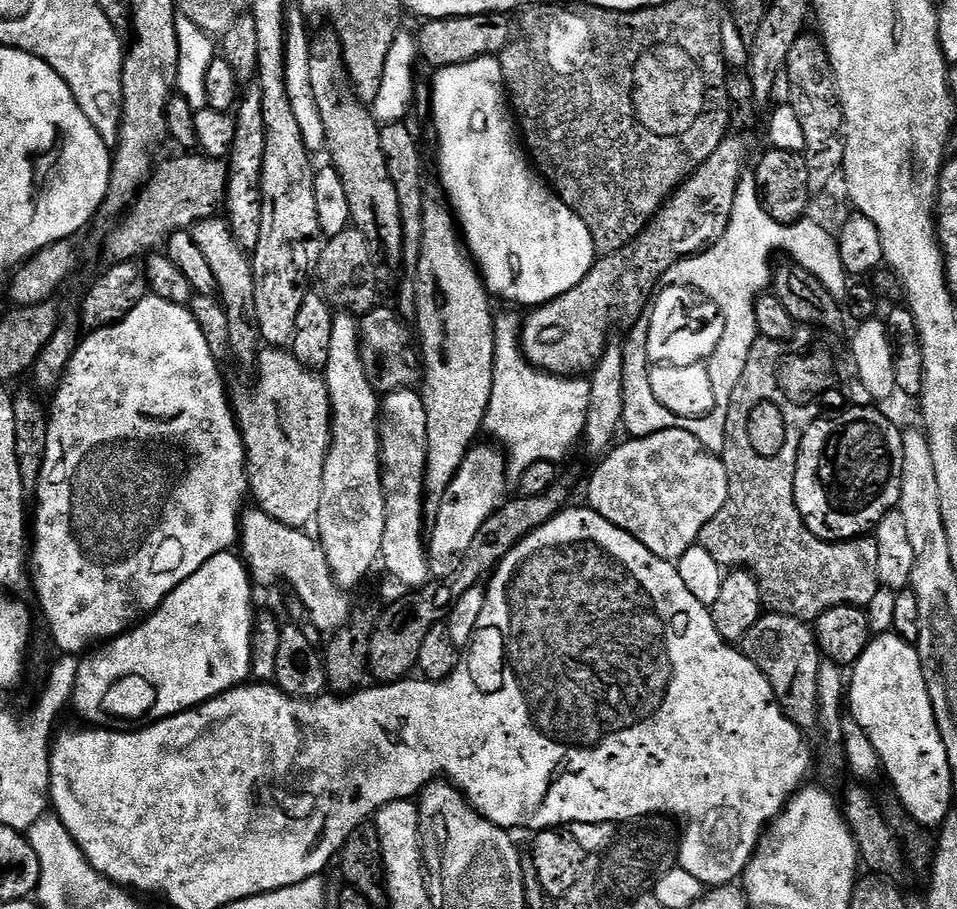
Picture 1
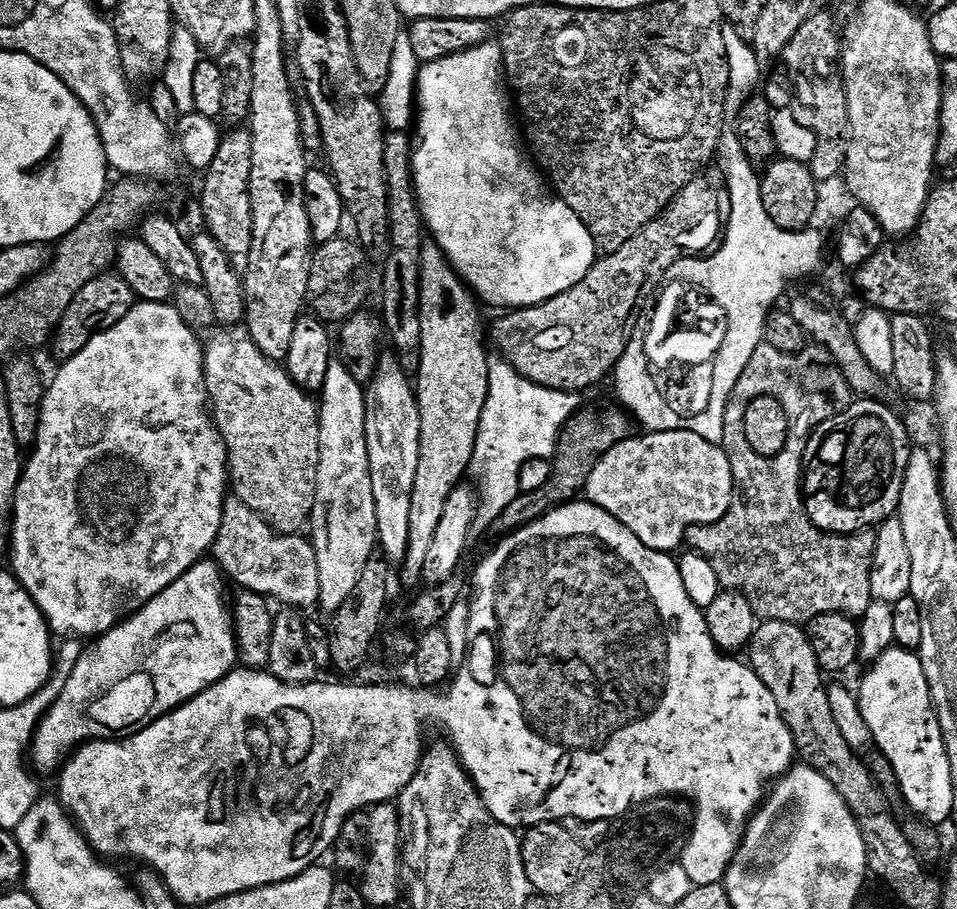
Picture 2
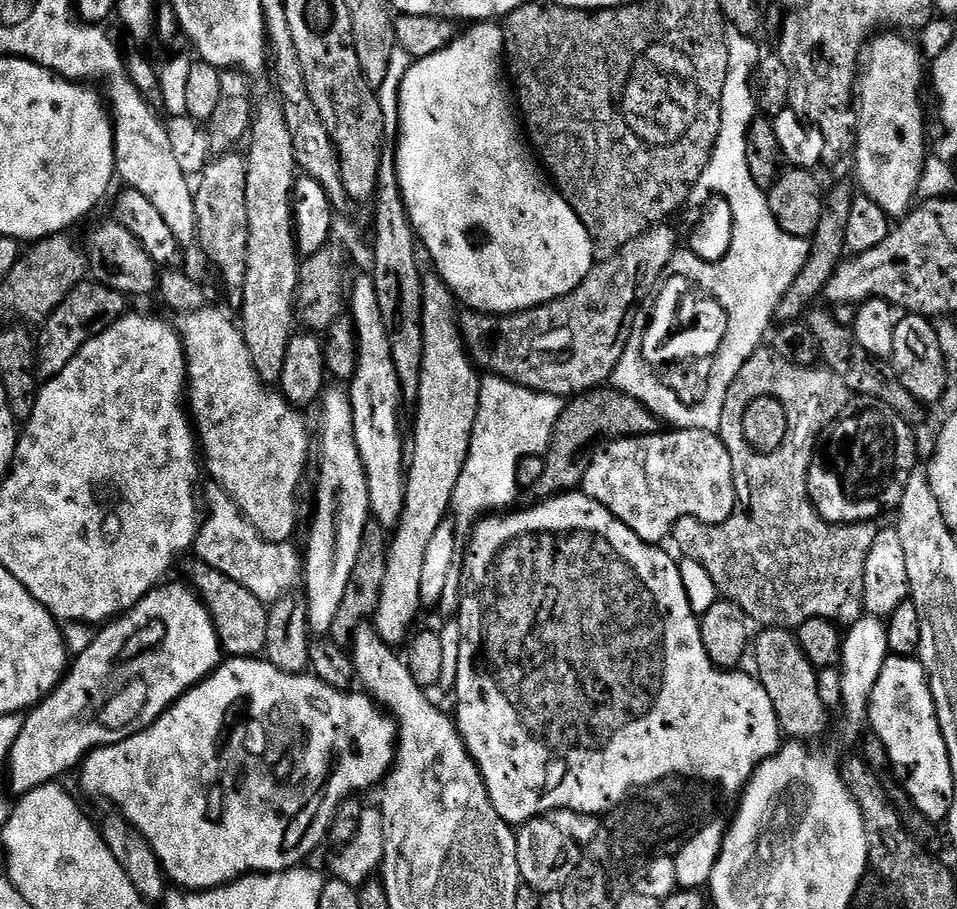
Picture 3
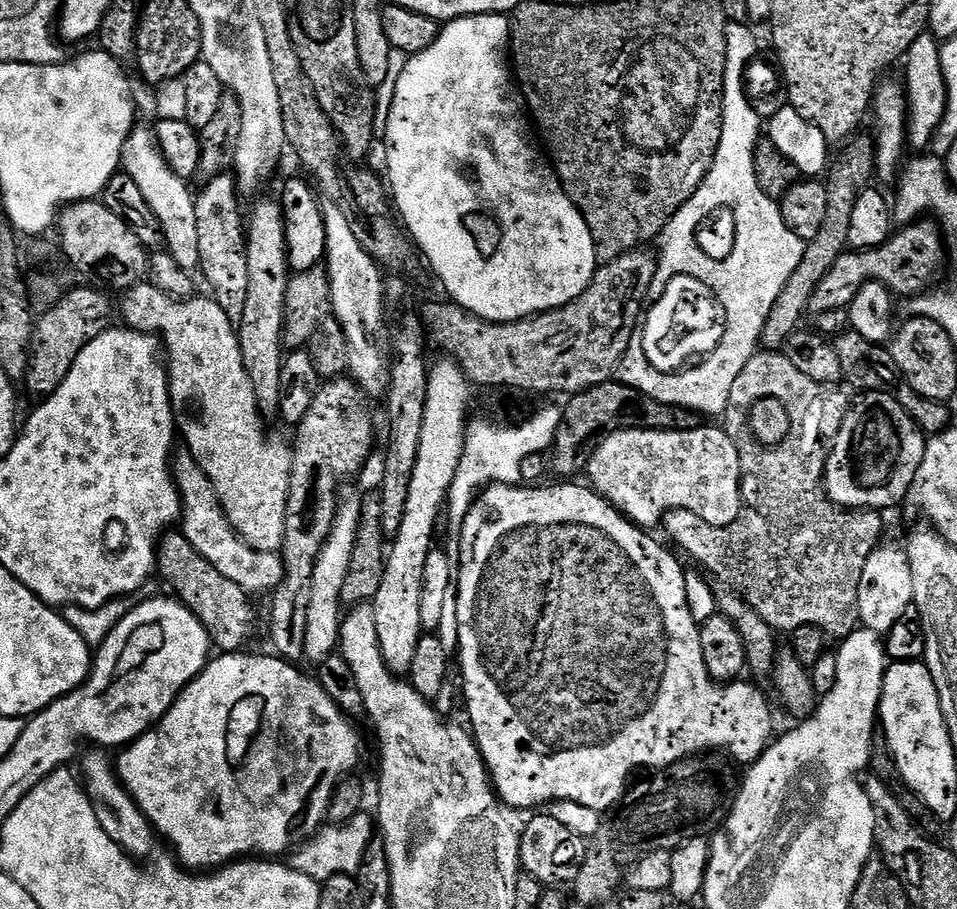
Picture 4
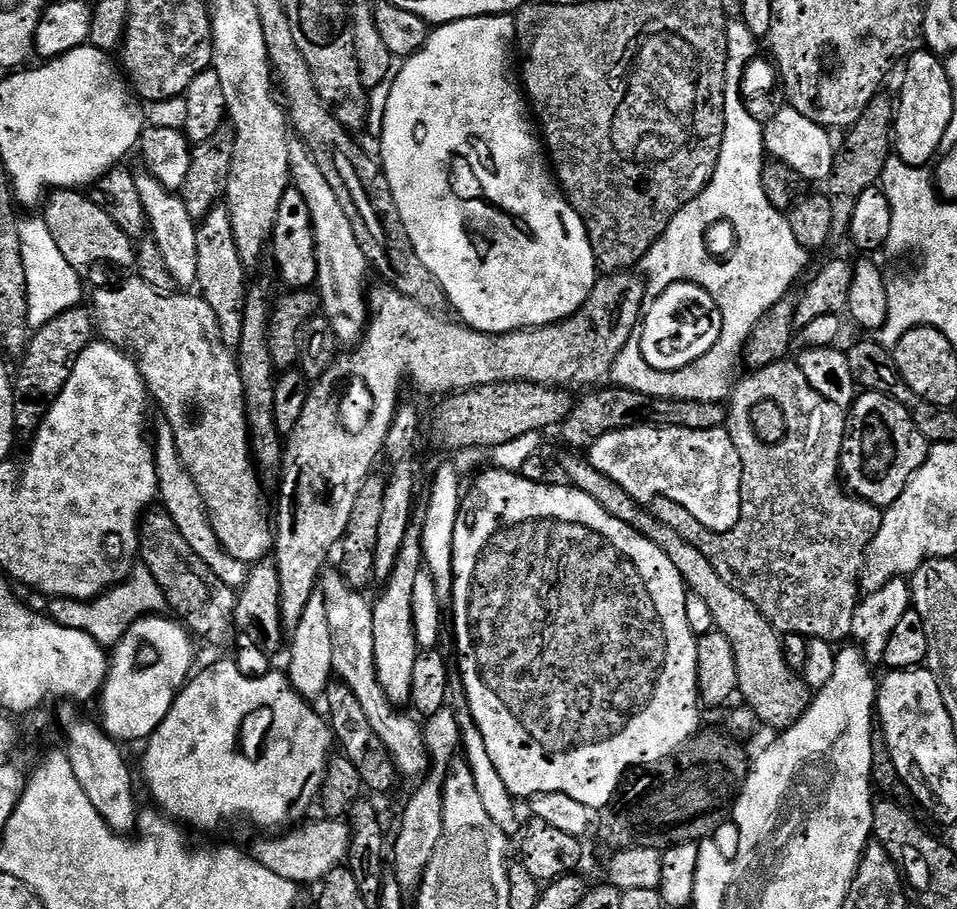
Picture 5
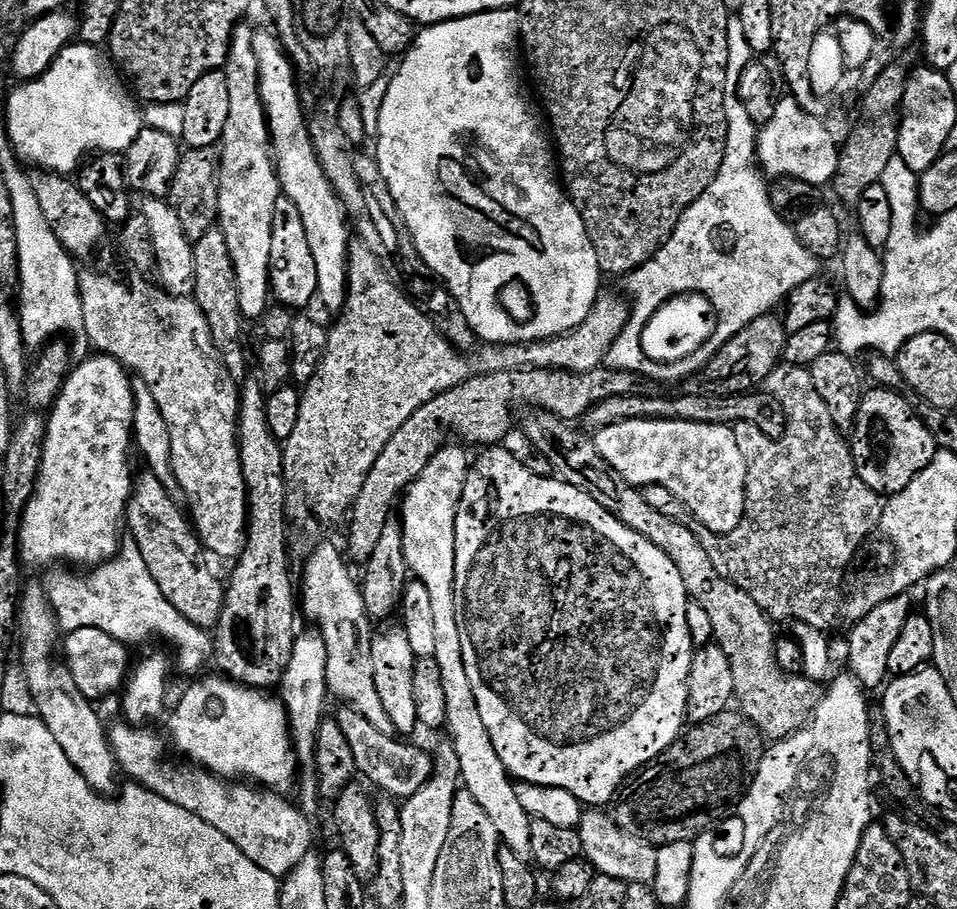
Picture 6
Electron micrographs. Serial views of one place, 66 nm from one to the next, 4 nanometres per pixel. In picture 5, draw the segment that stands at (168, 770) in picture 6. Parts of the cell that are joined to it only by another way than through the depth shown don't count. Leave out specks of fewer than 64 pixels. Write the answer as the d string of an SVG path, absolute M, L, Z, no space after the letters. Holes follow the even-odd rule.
M319 818L313 824L301 823L285 831L277 840L260 840L256 844L254 859L268 870L274 870L280 878L286 878L297 886L319 885L330 870L341 867L347 861L352 830L347 819L329 820Z

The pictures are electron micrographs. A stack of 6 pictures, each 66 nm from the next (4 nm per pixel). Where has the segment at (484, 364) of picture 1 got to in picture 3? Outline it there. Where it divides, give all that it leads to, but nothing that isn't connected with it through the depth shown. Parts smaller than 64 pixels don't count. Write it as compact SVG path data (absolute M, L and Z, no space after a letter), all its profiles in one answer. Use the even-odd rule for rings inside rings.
M428 274L423 277L421 286L424 299L424 344L425 354L422 355L421 390L414 403L416 409L416 433L410 436L410 463L406 468L406 494L404 495L404 510L399 524L394 530L388 545L388 561L386 562L386 578L383 579L381 598L374 615L376 633L382 642L393 646L409 639L413 631L412 623L416 615L422 612L420 599L422 569L425 565L426 550L437 533L438 526L449 519L451 498L454 488L462 474L467 452L470 450L471 432L474 430L475 415L478 414L479 386L481 373L473 359L464 347L464 337L460 334L458 319L458 301L452 290L446 286L442 277Z

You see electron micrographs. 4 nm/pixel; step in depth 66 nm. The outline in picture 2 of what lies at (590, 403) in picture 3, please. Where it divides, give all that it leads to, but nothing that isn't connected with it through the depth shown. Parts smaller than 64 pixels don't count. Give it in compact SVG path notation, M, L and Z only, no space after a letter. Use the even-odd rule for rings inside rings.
M619 407L608 408L604 413L586 412L580 410L575 416L565 422L564 428L560 431L560 437L557 438L556 452L551 456L552 477L549 478L546 486L538 486L538 490L521 492L514 498L504 513L492 524L493 533L507 534L517 532L518 529L532 524L538 518L542 518L548 512L560 508L563 504L573 503L576 496L585 491L588 486L588 479L592 473L592 465L613 448L615 444L621 444L629 439L634 432L634 421L627 412Z

